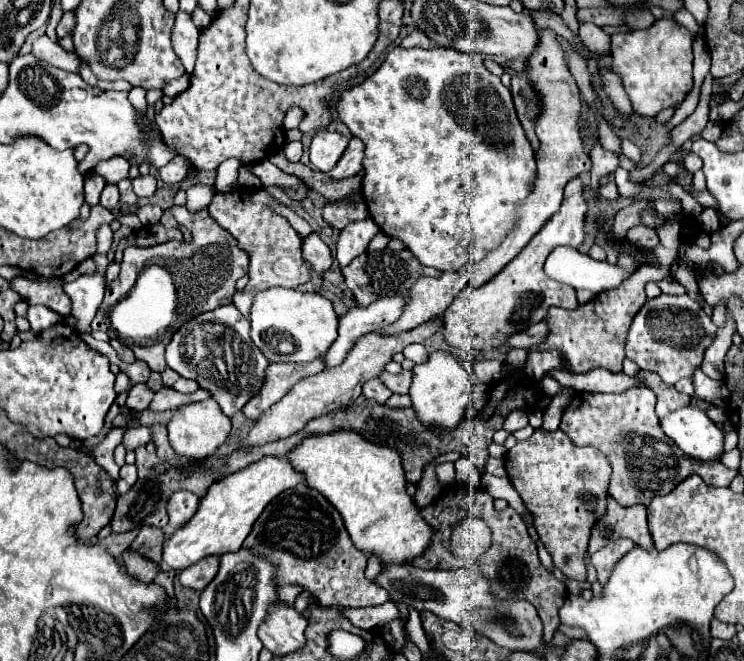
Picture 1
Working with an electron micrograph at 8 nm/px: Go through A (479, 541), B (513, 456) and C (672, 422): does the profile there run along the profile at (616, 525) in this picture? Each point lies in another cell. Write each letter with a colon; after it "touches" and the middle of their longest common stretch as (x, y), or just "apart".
A: apart
B: touches (595, 522)
C: apart

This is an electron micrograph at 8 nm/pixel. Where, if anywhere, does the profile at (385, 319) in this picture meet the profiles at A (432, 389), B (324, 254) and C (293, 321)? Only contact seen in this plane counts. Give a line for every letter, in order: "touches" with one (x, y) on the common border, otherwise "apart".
A: apart
B: apart
C: touches (336, 336)

